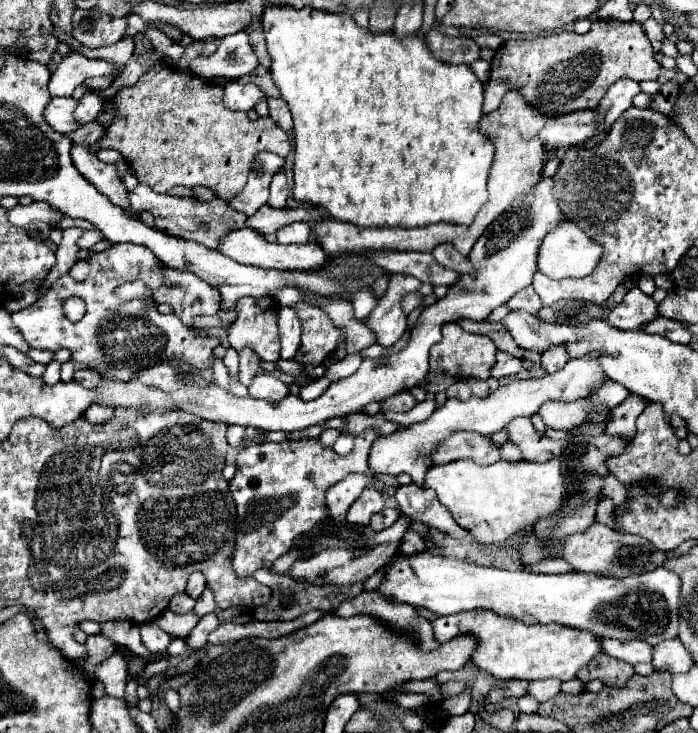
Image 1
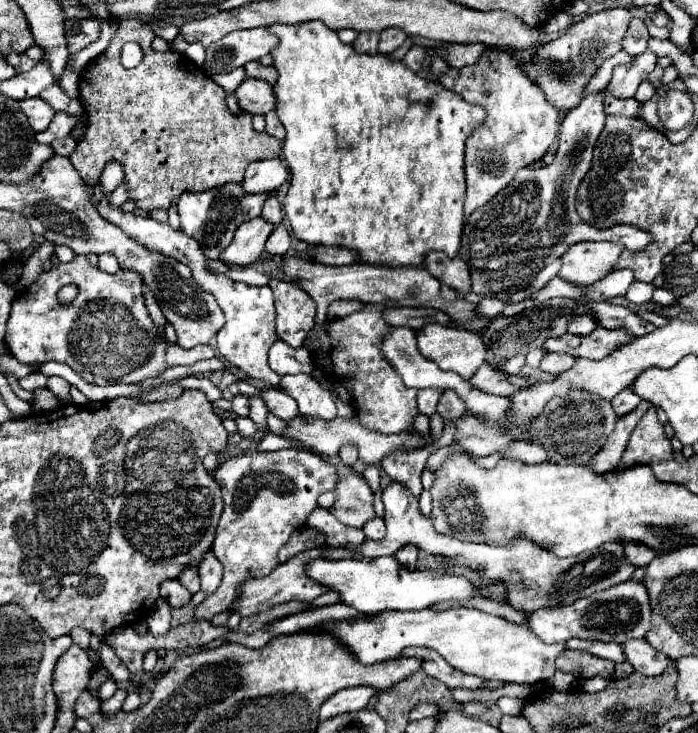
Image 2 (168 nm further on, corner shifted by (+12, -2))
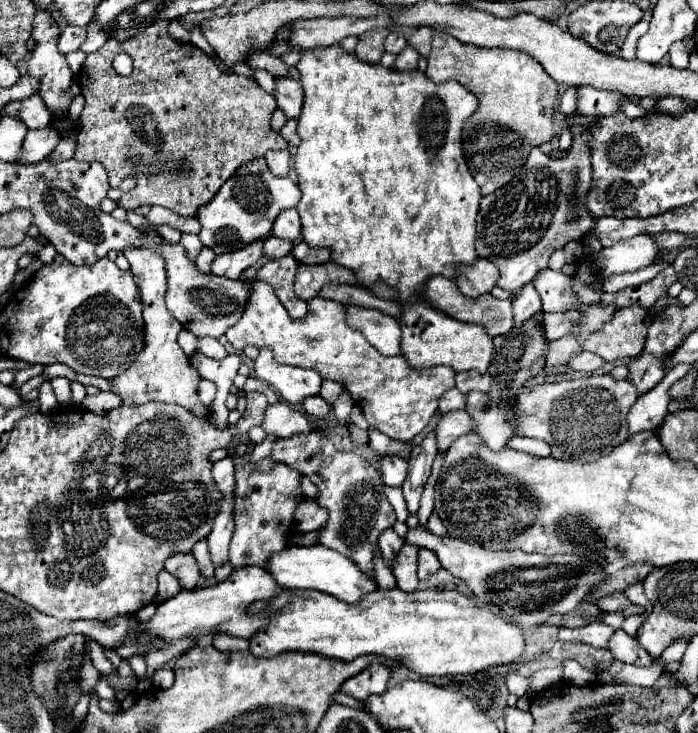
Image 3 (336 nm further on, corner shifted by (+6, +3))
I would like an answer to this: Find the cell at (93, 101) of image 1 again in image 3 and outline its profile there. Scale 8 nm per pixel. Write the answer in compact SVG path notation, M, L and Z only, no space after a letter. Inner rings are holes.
M46 126L42 130L28 130L28 134L24 138L22 154L18 156L18 162L22 162L22 164L40 162L56 148L56 144L60 140L62 140L62 134L52 126Z

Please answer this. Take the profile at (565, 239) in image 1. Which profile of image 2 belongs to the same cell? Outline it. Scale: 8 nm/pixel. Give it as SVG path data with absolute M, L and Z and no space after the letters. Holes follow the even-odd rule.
M612 241L576 243L562 255L562 269L558 277L580 285L596 283L614 271L616 259L622 255L622 251L624 245Z

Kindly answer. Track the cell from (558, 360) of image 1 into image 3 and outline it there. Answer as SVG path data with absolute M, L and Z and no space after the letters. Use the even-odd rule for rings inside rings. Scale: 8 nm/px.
M580 352L580 354L572 356L568 364L570 364L568 368L570 368L570 370L574 370L574 372L596 372L596 370L604 364L604 360L602 360L602 358L598 358L598 354Z

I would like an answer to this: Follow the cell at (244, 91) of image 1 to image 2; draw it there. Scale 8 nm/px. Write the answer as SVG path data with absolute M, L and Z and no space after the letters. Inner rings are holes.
M246 79L238 89L238 105L252 115L266 115L276 109L276 97L272 91L274 85L260 79Z

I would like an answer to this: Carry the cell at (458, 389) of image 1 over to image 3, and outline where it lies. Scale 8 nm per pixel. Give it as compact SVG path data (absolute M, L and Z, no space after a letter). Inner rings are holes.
M450 388L446 394L442 394L440 406L438 406L442 414L452 412L452 410L462 410L462 408L466 408L466 396L458 388Z

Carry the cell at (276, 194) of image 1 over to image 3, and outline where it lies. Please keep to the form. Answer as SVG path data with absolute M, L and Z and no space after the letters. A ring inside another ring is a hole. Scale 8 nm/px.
M288 208L278 214L272 226L272 234L278 238L290 238L290 240L296 240L300 236L300 216L296 208Z

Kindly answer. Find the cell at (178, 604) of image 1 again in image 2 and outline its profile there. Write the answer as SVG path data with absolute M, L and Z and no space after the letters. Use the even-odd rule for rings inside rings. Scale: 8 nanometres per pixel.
M166 579L160 585L160 597L164 597L174 609L178 609L190 601L192 593L186 591L178 579Z

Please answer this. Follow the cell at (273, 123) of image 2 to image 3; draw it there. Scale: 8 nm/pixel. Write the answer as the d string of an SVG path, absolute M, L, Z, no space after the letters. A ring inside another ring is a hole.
M292 118L292 120L286 120L286 124L282 126L280 134L282 134L282 138L290 144L290 148L298 148L300 138L298 138L298 132L296 132L296 120L294 120L294 118Z

